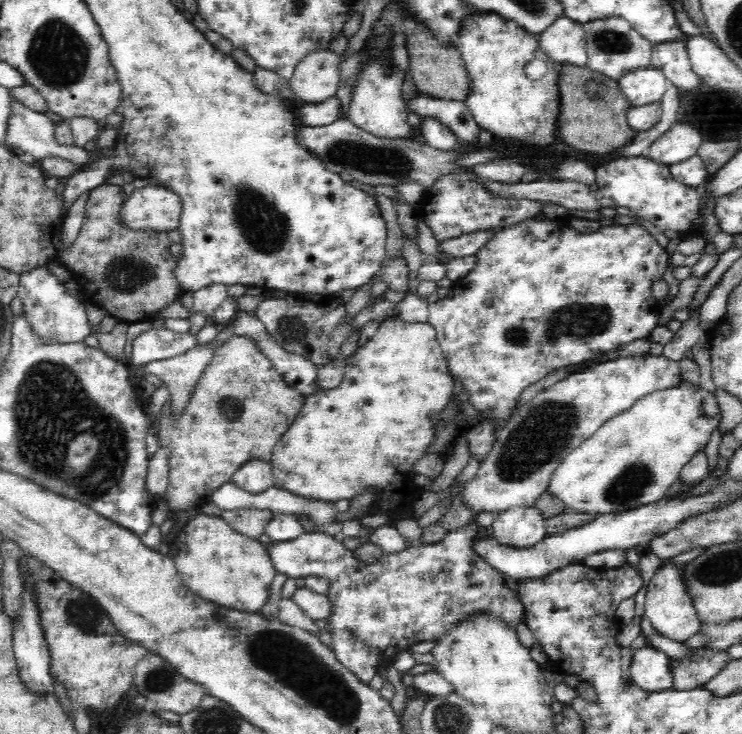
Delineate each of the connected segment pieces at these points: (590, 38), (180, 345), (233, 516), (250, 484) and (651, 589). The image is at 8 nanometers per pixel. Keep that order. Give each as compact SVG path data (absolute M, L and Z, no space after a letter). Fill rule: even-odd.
M610 17L583 24L585 32L585 49L588 55L586 66L608 78L620 80L622 75L638 67L651 66L653 43L646 40L627 20Z
M163 326L148 328L134 336L129 366L144 366L152 361L164 360L184 354L197 344L197 334L175 333Z
M254 508L223 511L221 517L236 529L238 533L246 537L258 540L264 534L264 528L268 520L272 518L273 512L258 510Z
M254 458L234 472L232 482L247 493L261 493L273 485L271 465L271 462Z
M680 565L660 566L652 575L650 583L647 583L645 615L656 632L659 632L664 638L680 644L686 644L690 640L689 638L699 634L702 630L702 624L699 622L693 601L689 598L684 571L681 570Z

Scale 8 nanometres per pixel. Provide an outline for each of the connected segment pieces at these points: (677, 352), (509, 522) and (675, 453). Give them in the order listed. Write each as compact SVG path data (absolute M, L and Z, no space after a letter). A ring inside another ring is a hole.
M699 306L692 309L689 319L682 323L672 340L664 345L663 357L679 362L690 355L690 350L695 344L702 342L707 332L699 323L699 312Z
M510 507L495 515L492 535L500 544L525 549L546 538L545 518L534 507Z
M685 381L676 387L651 391L639 398L627 411L607 420L590 438L581 442L577 449L566 454L554 469L546 493L558 497L568 508L572 506L578 512L596 513L598 516L622 513L660 501L667 497L670 485L679 478L686 462L698 449L705 448L710 432L721 421L721 409L717 402L719 396L719 393L707 392L698 384Z

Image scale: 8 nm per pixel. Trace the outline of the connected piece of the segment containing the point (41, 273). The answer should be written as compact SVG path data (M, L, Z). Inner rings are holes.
M34 267L31 271L23 271L19 283L17 297L23 302L22 314L27 318L27 324L31 326L35 336L38 336L44 344L82 342L91 333L85 302L68 291L68 286L64 286L44 267Z

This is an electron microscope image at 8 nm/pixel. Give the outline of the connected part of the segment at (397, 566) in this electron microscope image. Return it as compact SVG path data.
M475 522L470 525L449 531L439 542L407 546L395 553L384 553L375 563L369 565L354 556L353 551L346 548L340 537L324 535L324 533L302 533L288 542L270 542L266 546L270 561L273 562L275 573L288 578L316 576L330 581L328 599L332 603L332 642L333 652L338 662L350 670L356 678L366 685L377 674L376 666L382 667L382 662L388 662L392 656L403 651L409 651L414 644L420 642L438 642L443 635L460 620L468 616L497 616L510 629L525 624L525 611L522 602L517 599L517 593L506 584L507 578L474 552L472 538L483 530Z

